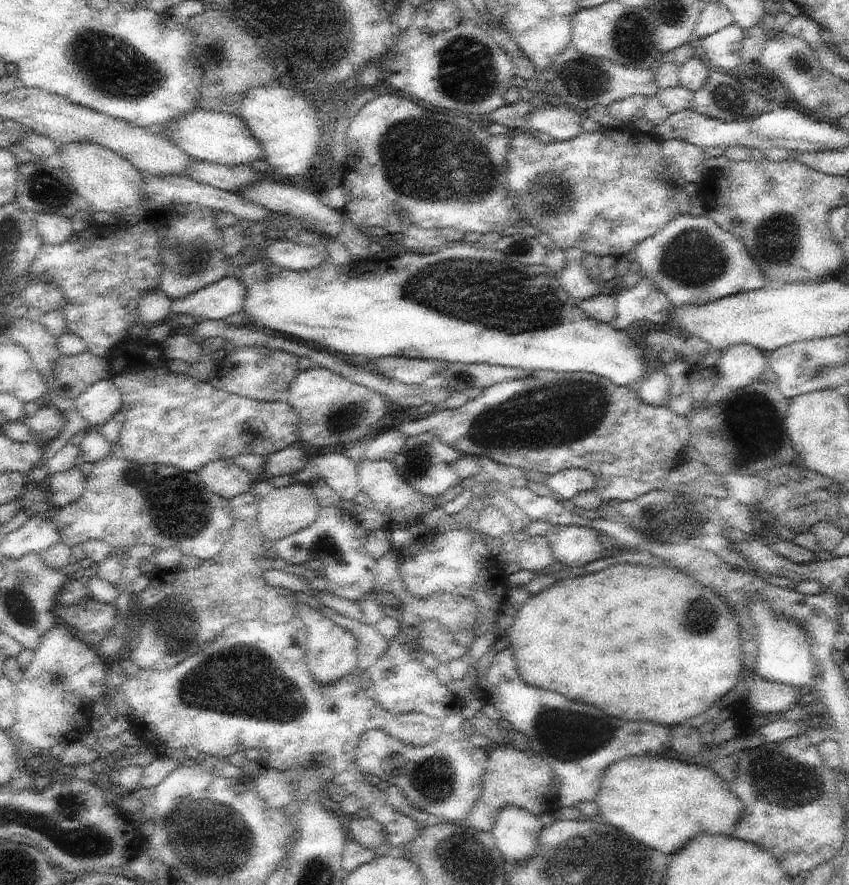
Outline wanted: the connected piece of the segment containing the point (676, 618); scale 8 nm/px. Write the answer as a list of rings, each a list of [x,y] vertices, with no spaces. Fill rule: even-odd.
[[[614,564],[614,566],[600,570],[600,572],[586,574],[572,578],[572,580],[557,581],[554,586],[550,586],[548,590],[532,597],[523,608],[515,611],[515,622],[508,634],[509,646],[514,652],[519,676],[526,684],[554,690],[570,700],[576,700],[576,702],[588,702],[604,713],[626,721],[656,722],[656,724],[664,724],[670,728],[683,725],[685,721],[690,721],[692,718],[706,713],[716,702],[720,701],[720,698],[724,698],[726,694],[734,690],[734,686],[738,686],[742,682],[742,678],[746,678],[750,682],[748,682],[745,701],[741,703],[741,706],[743,710],[753,715],[763,713],[780,713],[781,715],[782,712],[797,706],[803,693],[794,686],[768,681],[759,676],[758,672],[746,674],[741,631],[732,609],[708,586],[701,585],[698,580],[686,575],[677,567],[652,568],[649,565],[640,564]]]

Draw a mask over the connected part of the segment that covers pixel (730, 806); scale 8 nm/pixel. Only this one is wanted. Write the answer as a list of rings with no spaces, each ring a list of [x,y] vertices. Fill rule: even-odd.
[[[645,756],[624,758],[610,766],[604,774],[602,786],[598,790],[595,803],[600,808],[598,819],[626,832],[638,842],[650,846],[652,850],[664,855],[674,856],[700,834],[722,834],[734,837],[734,828],[742,820],[744,804],[730,786],[709,767],[686,764],[664,756]]]

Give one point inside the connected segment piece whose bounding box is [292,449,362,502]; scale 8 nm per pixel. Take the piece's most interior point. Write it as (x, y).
(339, 472)

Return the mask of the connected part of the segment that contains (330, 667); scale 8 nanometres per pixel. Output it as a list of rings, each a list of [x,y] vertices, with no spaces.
[[[296,598],[296,604],[298,604],[299,617],[308,630],[306,664],[308,664],[309,672],[312,672],[314,680],[330,686],[330,684],[336,684],[336,680],[340,680],[342,676],[355,672],[358,644],[356,636],[348,628],[335,624],[332,620],[322,616],[319,611],[313,610],[306,602],[300,602]]]

